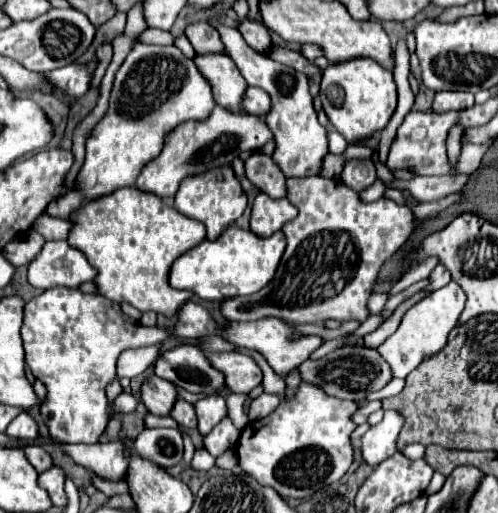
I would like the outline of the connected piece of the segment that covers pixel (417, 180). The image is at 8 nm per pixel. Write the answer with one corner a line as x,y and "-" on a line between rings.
459,174
455,178
451,176
413,176
411,180
393,180
385,182
387,188
397,188
397,190
407,190
411,196
419,202
429,202
429,200
441,200
449,194
459,192
467,182
465,174

